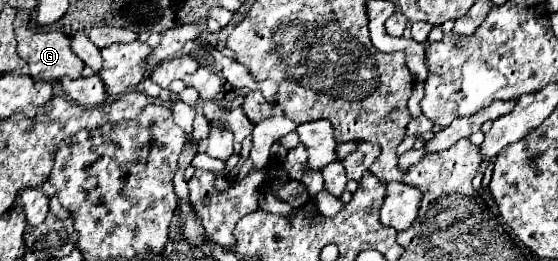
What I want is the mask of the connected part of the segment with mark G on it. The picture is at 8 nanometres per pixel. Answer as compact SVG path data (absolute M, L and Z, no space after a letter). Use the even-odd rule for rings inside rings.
M26 26L16 30L18 40L18 56L26 60L30 68L30 76L36 82L48 82L48 80L60 80L62 76L80 78L84 70L84 62L70 50L70 38L62 32L34 32Z

